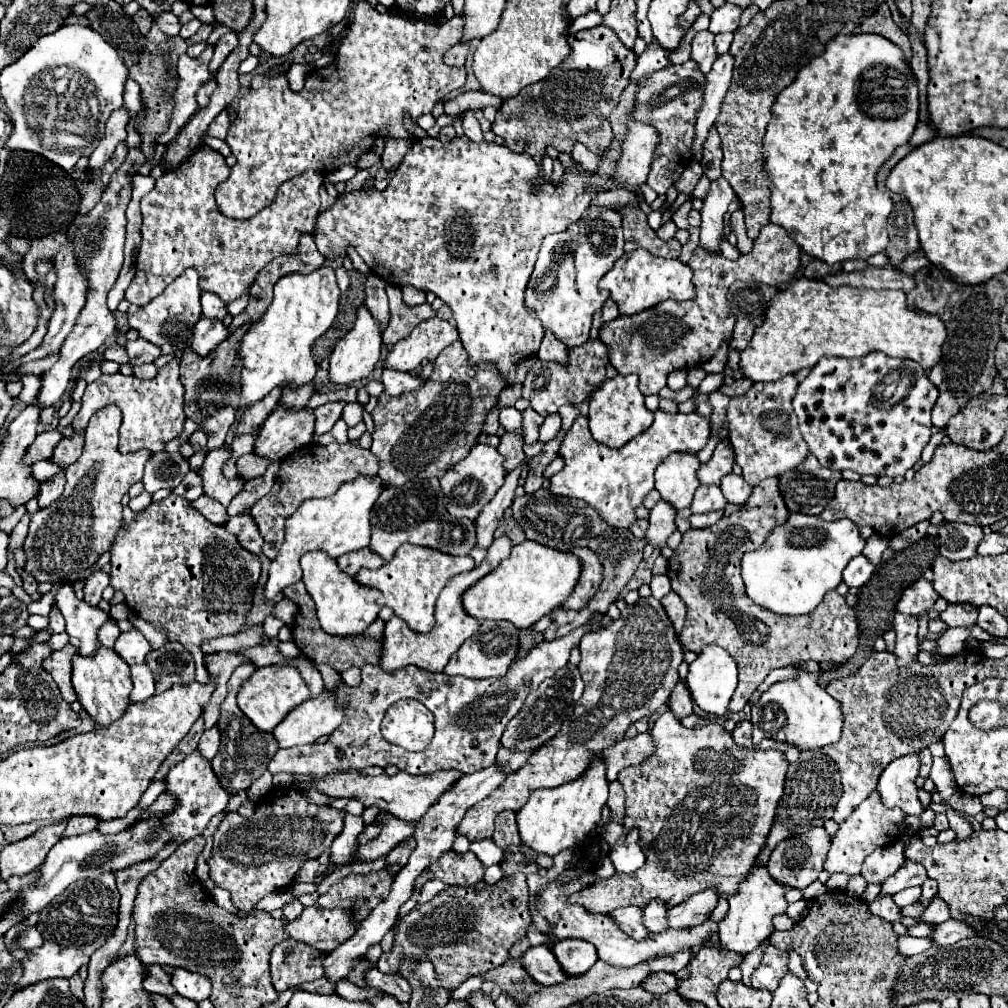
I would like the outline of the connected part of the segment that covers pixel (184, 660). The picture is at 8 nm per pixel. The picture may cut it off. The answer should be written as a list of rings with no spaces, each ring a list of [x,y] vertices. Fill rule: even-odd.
[[[177,641],[153,649],[147,655],[147,665],[155,675],[157,693],[167,691],[173,685],[185,685],[195,679],[195,663],[191,653]]]

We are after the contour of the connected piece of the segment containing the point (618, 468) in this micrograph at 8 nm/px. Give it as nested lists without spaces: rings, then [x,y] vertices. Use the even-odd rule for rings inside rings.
[[[655,411],[655,421],[647,431],[643,431],[619,449],[607,449],[591,437],[587,417],[579,415],[559,447],[559,457],[563,457],[565,467],[549,479],[549,491],[569,499],[583,499],[585,503],[595,507],[611,527],[631,527],[635,523],[635,507],[641,505],[643,497],[653,489],[655,467],[669,453],[697,453],[707,445],[709,435],[709,421],[699,413],[671,415]]]

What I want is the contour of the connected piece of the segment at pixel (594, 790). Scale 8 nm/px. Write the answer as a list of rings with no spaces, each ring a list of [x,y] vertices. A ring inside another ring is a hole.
[[[595,759],[591,769],[579,779],[555,789],[539,789],[531,793],[529,801],[517,813],[521,843],[527,847],[523,853],[523,863],[535,863],[537,855],[555,857],[565,849],[575,849],[587,837],[595,835],[603,825],[601,811],[607,803],[607,787],[609,781],[605,779],[605,761]]]

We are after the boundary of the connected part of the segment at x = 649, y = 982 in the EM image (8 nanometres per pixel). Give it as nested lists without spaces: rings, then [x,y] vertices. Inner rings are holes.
[[[653,973],[643,981],[641,987],[653,995],[663,995],[667,991],[677,989],[677,979],[671,973]]]

